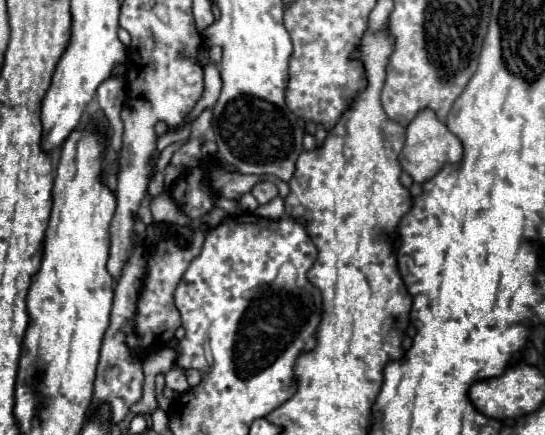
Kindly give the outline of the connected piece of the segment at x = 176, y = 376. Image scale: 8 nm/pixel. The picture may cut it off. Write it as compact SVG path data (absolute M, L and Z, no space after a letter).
M173 366L173 368L165 374L165 384L167 384L175 394L183 394L183 392L189 390L189 384L187 384L187 380L185 380L185 376L183 376L183 370L177 368L177 366Z

